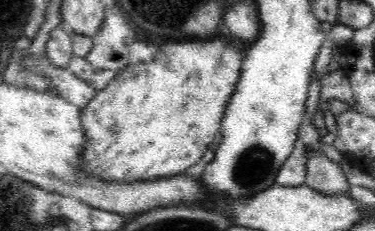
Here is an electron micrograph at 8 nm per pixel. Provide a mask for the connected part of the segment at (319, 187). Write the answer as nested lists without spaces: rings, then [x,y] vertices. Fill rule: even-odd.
[[[309,146],[305,147],[305,151],[307,148],[309,148],[309,153],[306,153],[307,171],[304,184],[307,187],[314,189],[315,191],[322,193],[323,195],[341,195],[341,193],[350,195],[350,184],[347,180],[347,177],[345,176],[345,173],[341,170],[341,167],[332,160],[329,160],[329,158],[327,158],[325,154],[320,155],[320,151],[314,151],[314,148],[311,148]]]

